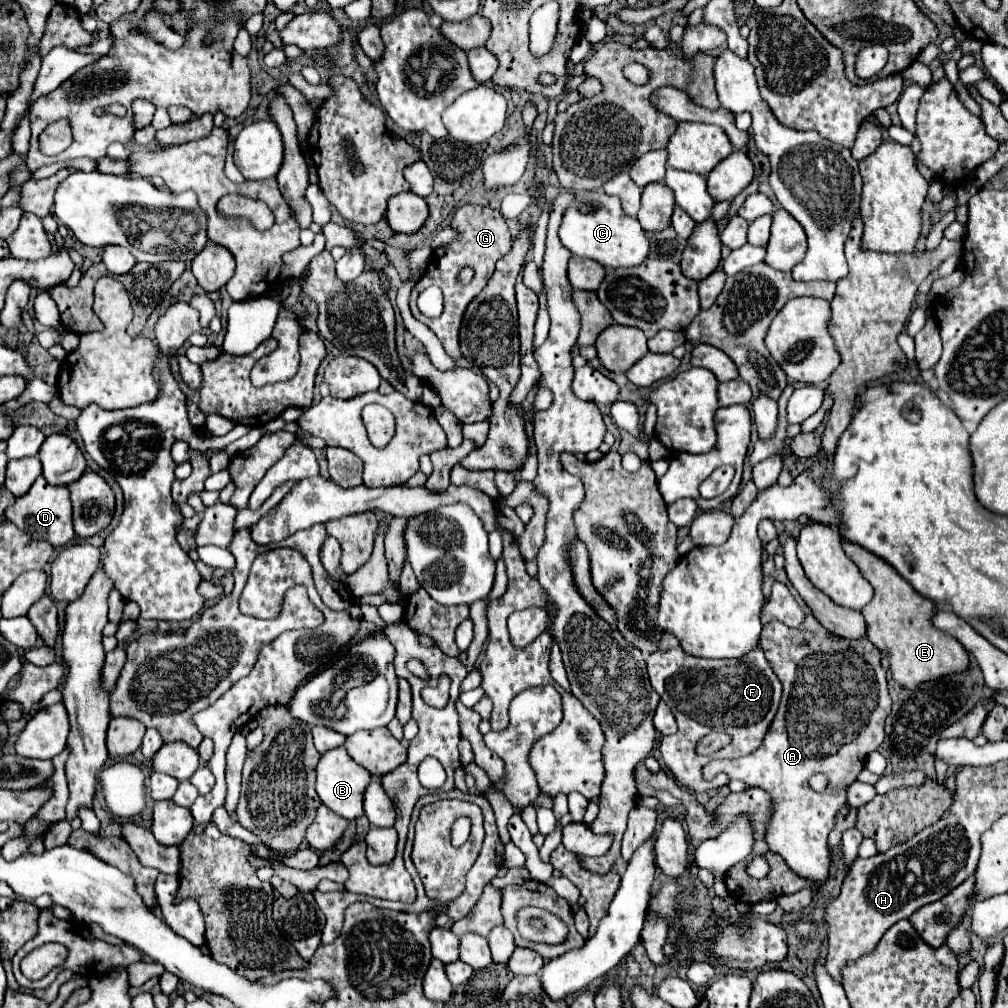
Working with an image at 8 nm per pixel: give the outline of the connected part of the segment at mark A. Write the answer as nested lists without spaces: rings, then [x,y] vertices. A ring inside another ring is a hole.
[[[805,609],[805,625],[791,629],[781,621],[767,623],[761,633],[761,649],[783,685],[783,697],[779,711],[769,725],[769,731],[761,743],[761,749],[733,761],[713,761],[703,769],[705,779],[713,779],[719,771],[727,773],[729,779],[741,779],[751,787],[761,787],[771,793],[775,811],[767,829],[767,845],[771,853],[781,855],[787,865],[813,881],[825,883],[829,871],[829,833],[837,809],[845,805],[845,789],[857,779],[859,771],[865,767],[869,753],[877,751],[885,737],[885,719],[891,713],[893,701],[887,693],[887,671],[881,667],[879,651],[867,637],[845,639],[829,633],[811,613]],[[815,773],[827,775],[827,789],[815,793],[807,779]]]

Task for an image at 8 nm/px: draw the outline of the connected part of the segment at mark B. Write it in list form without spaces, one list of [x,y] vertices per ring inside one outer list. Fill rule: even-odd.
[[[337,747],[337,749],[331,749],[329,753],[325,753],[317,765],[315,789],[317,789],[321,803],[327,805],[337,815],[345,817],[347,821],[359,819],[363,815],[363,793],[369,783],[371,783],[371,773],[365,767],[357,765],[343,747]]]

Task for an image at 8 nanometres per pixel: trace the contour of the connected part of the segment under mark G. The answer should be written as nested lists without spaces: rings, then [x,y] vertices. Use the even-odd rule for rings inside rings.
[[[463,205],[461,209],[457,209],[455,217],[453,217],[453,223],[457,229],[459,229],[459,239],[453,243],[453,245],[447,245],[447,247],[439,247],[433,251],[433,257],[429,259],[429,265],[427,265],[427,271],[425,271],[425,277],[415,283],[413,291],[411,291],[411,297],[409,297],[409,307],[411,307],[411,313],[415,319],[419,319],[421,323],[425,323],[437,337],[439,341],[443,343],[445,351],[453,357],[453,359],[461,359],[461,349],[459,349],[459,329],[461,329],[461,321],[463,321],[463,313],[467,309],[467,305],[481,293],[481,289],[487,285],[487,281],[491,279],[493,271],[495,271],[495,263],[505,257],[509,251],[511,251],[511,245],[513,245],[513,239],[511,239],[511,233],[509,233],[509,227],[503,219],[503,215],[497,211],[497,209],[491,209],[491,207],[479,207],[479,205]],[[463,267],[473,267],[475,269],[475,275],[473,279],[467,283],[467,285],[461,285],[457,275]],[[429,285],[437,285],[441,287],[443,295],[445,295],[445,311],[441,313],[441,317],[437,319],[431,319],[431,317],[425,317],[415,301],[417,301],[417,295],[427,289]]]

